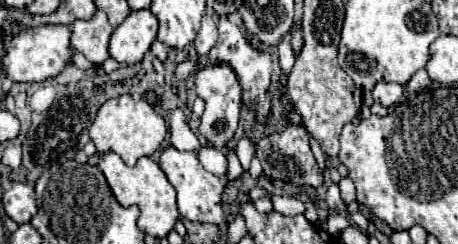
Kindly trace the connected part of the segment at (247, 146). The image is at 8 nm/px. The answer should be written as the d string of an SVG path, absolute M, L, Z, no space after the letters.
M240 138L238 144L236 144L236 154L238 154L238 160L240 160L242 168L248 170L250 162L254 158L254 142L250 138Z

